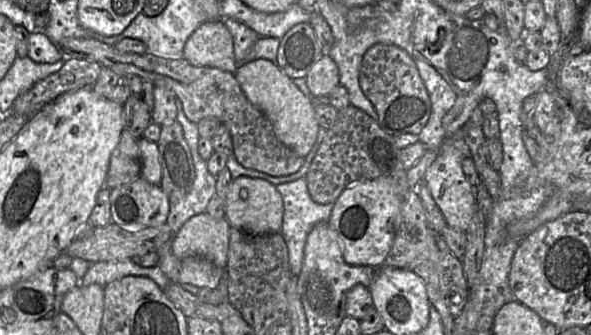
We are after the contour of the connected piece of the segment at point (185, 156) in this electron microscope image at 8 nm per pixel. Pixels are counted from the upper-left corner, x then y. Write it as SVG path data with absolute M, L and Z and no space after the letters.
M176 119L161 126L157 144L162 166L160 186L169 197L169 202L178 202L192 189L196 173L183 128Z

